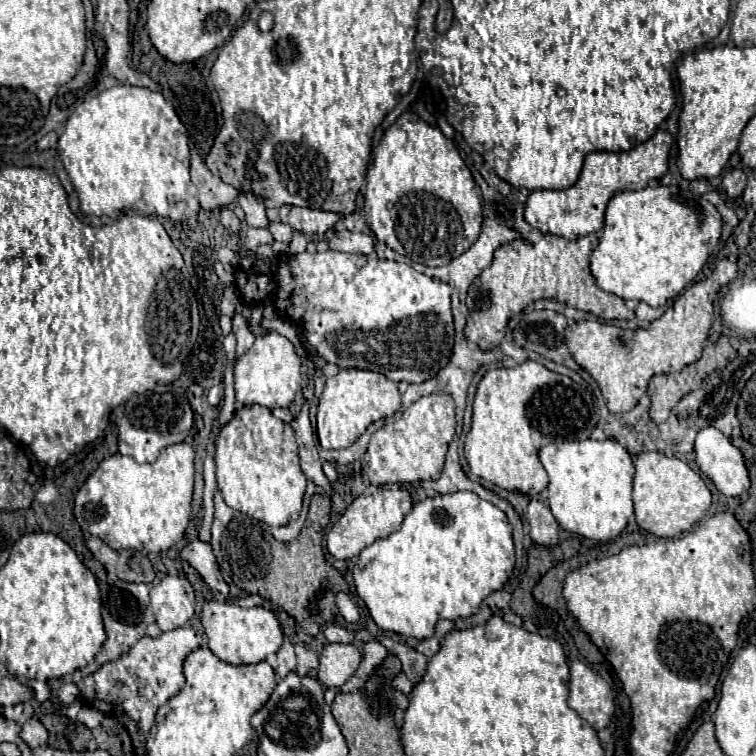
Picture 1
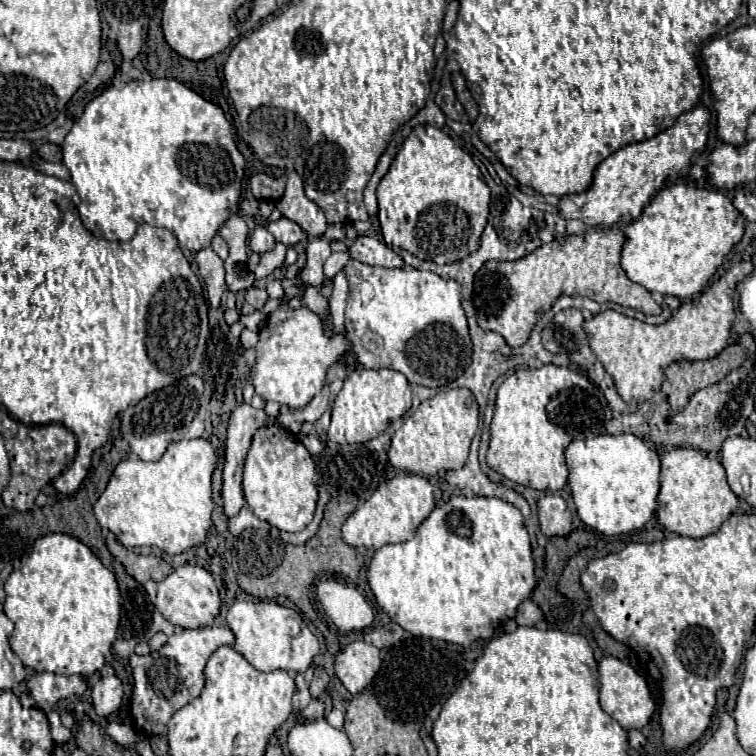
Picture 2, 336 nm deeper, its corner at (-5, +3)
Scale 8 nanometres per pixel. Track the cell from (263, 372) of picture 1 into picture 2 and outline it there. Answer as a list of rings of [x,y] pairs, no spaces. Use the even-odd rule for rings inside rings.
[[[286,302],[268,316],[266,326],[260,330],[260,340],[256,344],[256,364],[252,366],[252,382],[260,398],[274,400],[288,408],[306,406],[316,392],[324,386],[326,370],[336,362],[350,342],[344,336],[324,336],[322,320],[310,312],[306,306],[298,310],[288,310]]]

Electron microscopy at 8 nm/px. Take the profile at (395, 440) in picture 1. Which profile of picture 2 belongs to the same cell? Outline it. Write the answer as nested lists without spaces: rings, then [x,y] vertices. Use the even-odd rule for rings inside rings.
[[[454,388],[424,400],[414,414],[392,434],[388,460],[394,468],[420,476],[434,476],[440,470],[458,470],[464,466],[470,442],[478,430],[478,404],[470,390]]]

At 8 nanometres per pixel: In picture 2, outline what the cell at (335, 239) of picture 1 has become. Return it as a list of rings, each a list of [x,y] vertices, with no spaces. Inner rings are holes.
[[[358,236],[352,246],[348,248],[350,256],[358,262],[370,266],[384,266],[384,268],[402,268],[404,262],[398,254],[394,254],[384,242],[370,236]]]

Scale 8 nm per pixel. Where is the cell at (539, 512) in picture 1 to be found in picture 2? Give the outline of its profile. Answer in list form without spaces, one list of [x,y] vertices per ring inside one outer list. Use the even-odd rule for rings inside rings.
[[[544,494],[537,504],[537,514],[544,536],[566,536],[572,530],[572,514],[560,494]]]

